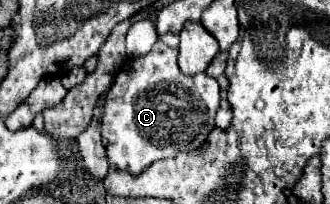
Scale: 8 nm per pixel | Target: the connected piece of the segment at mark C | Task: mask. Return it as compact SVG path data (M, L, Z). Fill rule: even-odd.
M156 41L150 53L124 61L106 93L102 137L108 141L106 157L110 167L136 177L158 159L200 147L214 129L218 103L218 81L206 73L184 75L178 67L178 49Z

